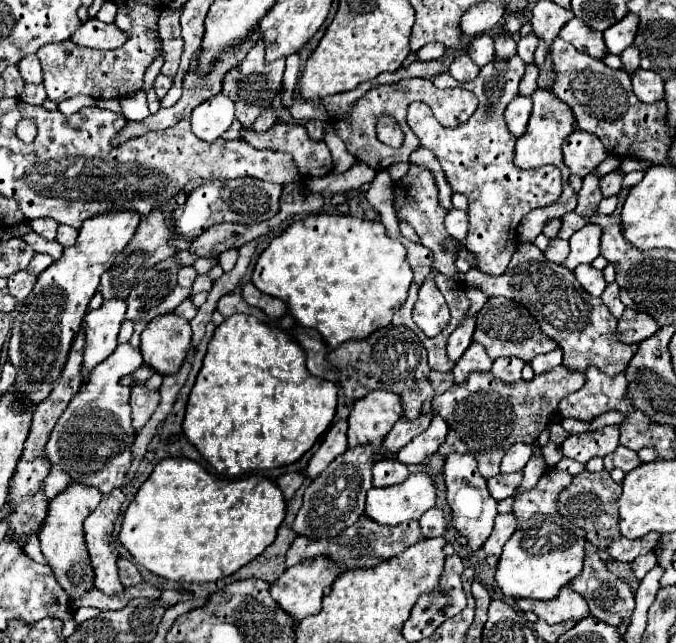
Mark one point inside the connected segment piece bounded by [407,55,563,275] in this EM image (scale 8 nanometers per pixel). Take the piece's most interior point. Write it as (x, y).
(477, 157)

